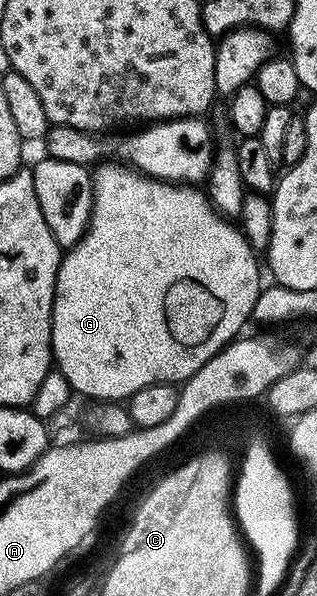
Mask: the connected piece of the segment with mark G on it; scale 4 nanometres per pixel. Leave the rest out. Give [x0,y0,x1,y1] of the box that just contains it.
[50,162,260,402]

